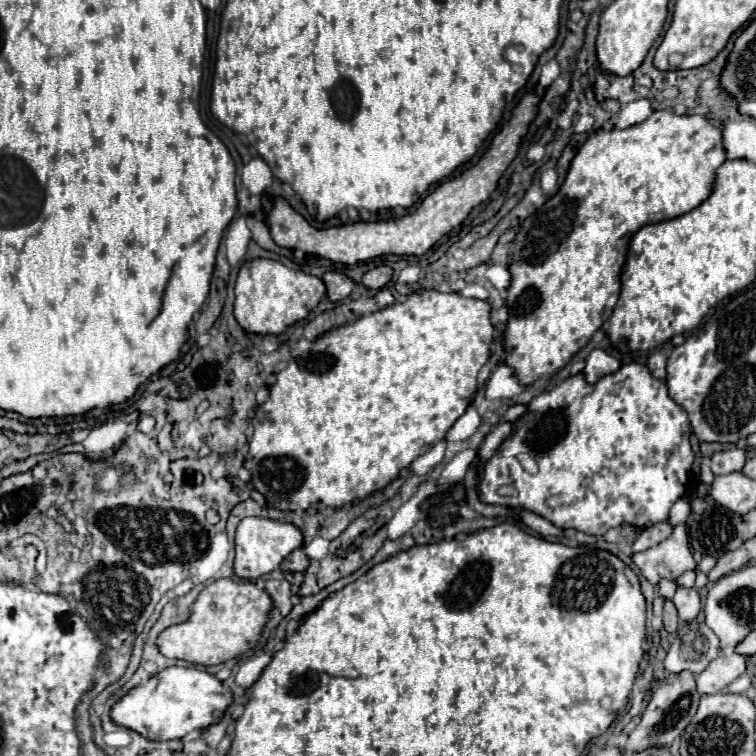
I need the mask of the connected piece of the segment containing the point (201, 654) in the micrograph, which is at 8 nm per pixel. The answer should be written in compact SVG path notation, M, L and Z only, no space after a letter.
M228 578L208 584L192 604L190 620L166 628L158 636L158 648L166 658L186 660L198 666L222 664L246 654L260 642L264 626L272 616L272 598L254 582L234 582Z

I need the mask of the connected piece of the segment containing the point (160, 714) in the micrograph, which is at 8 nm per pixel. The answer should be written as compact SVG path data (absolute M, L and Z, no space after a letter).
M170 666L120 698L120 702L112 708L112 720L148 740L176 740L184 738L192 730L202 730L220 722L232 702L234 698L230 688L214 674L202 672L194 666Z

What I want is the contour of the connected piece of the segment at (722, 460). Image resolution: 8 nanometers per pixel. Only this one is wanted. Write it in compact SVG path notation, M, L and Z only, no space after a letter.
M736 446L736 448L726 450L726 452L716 452L712 456L710 468L716 476L720 476L720 474L730 474L730 472L742 470L744 464L746 464L746 452L742 446Z

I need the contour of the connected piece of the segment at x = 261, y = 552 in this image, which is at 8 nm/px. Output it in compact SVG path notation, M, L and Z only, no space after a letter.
M250 516L240 520L236 528L236 560L234 560L234 572L238 578L260 578L264 574L270 574L276 570L282 560L292 552L304 546L304 534L298 526L290 522L278 522L270 518Z

